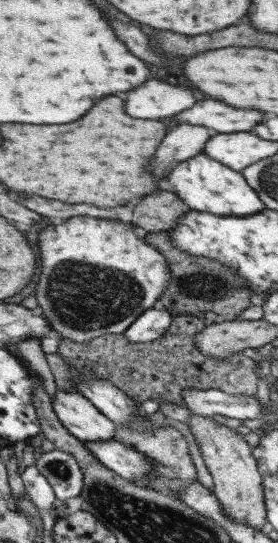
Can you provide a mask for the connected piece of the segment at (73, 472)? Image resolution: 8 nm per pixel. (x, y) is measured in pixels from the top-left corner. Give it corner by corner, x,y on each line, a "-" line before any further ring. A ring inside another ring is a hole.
58,449
44,452
35,462
38,471
48,480
57,501
77,497
82,492
84,475
74,456

